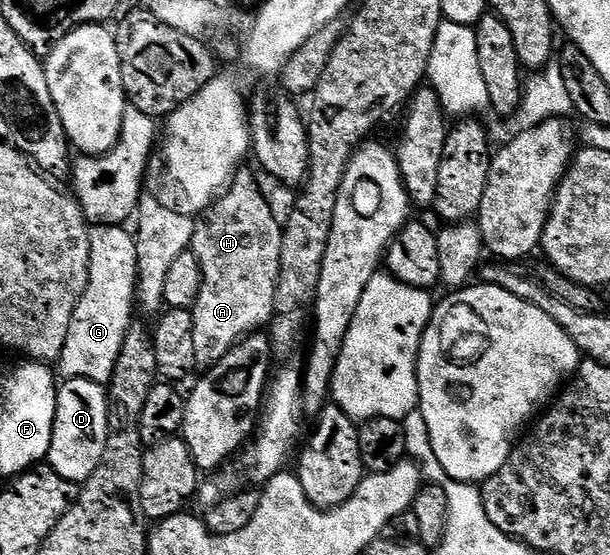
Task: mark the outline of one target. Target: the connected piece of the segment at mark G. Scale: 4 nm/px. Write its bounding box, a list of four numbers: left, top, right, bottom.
[59,225,141,385]

